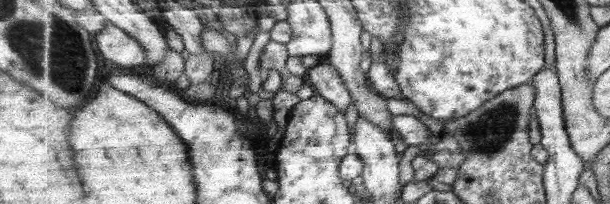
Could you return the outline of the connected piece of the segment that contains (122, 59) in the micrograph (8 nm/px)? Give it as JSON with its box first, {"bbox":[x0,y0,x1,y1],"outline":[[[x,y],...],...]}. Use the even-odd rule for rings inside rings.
{"bbox":[95,22,146,68],"outline":[[[108,22],[99,32],[95,32],[95,38],[103,58],[122,68],[146,68],[146,49],[126,30]]]}

